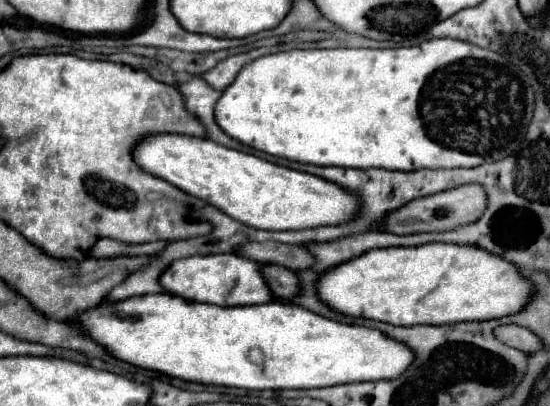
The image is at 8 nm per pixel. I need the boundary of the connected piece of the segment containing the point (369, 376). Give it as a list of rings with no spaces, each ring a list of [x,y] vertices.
[[[156,293],[124,299],[124,303],[100,303],[70,323],[80,323],[96,343],[104,343],[104,347],[112,351],[112,357],[130,365],[182,381],[238,389],[314,389],[356,381],[396,379],[414,361],[414,353],[404,343],[396,343],[376,329],[344,325],[298,305],[278,301],[246,307],[218,307],[184,301],[170,293]]]

